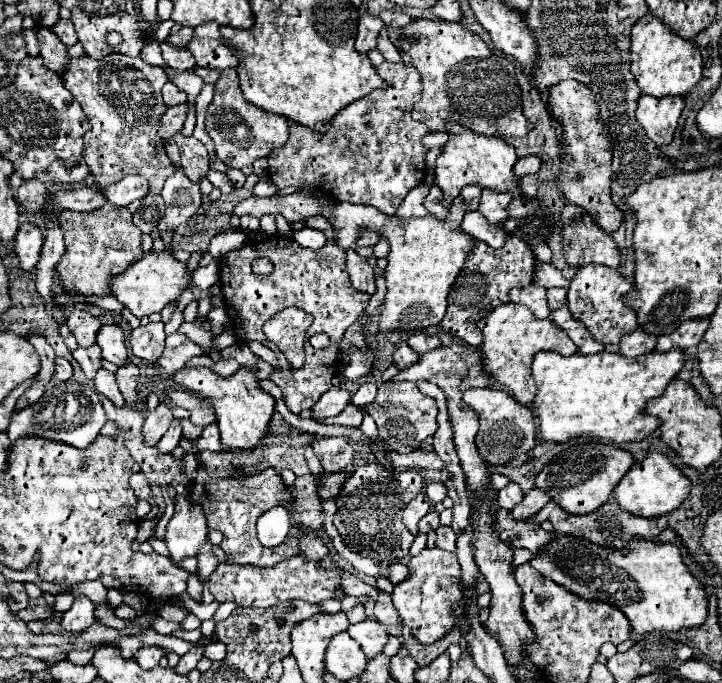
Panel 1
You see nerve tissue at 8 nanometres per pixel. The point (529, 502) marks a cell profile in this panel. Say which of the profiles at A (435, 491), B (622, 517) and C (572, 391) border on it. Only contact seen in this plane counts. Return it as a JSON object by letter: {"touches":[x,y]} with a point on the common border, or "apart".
{"A":"apart","B":{"touches":[538,510]},"C":"apart"}

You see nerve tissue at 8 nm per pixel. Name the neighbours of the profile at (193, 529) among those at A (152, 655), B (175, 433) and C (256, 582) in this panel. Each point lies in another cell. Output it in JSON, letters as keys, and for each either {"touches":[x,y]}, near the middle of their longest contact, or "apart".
{"A":"apart","B":"apart","C":"apart"}

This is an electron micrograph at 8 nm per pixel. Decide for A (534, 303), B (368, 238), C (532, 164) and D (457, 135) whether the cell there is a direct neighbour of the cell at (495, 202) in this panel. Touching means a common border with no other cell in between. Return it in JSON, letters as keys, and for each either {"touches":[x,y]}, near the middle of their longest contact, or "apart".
{"A":"apart","B":"apart","C":"apart","D":{"touches":[498,192]}}

